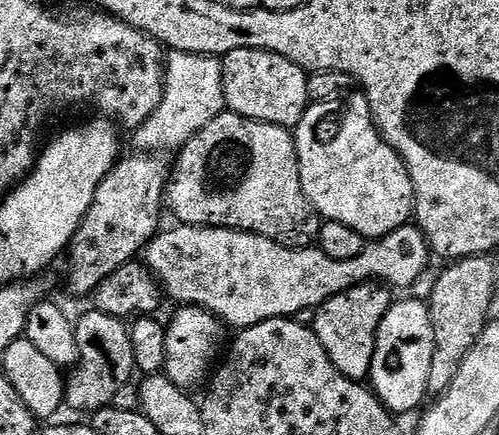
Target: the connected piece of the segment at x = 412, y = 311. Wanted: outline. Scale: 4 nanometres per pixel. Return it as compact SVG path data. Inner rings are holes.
M397 299L389 306L378 326L370 387L380 403L393 414L412 412L416 407L419 409L425 403L424 396L429 393L428 378L434 350L434 330L428 309L429 305L425 301L423 304L420 300Z

